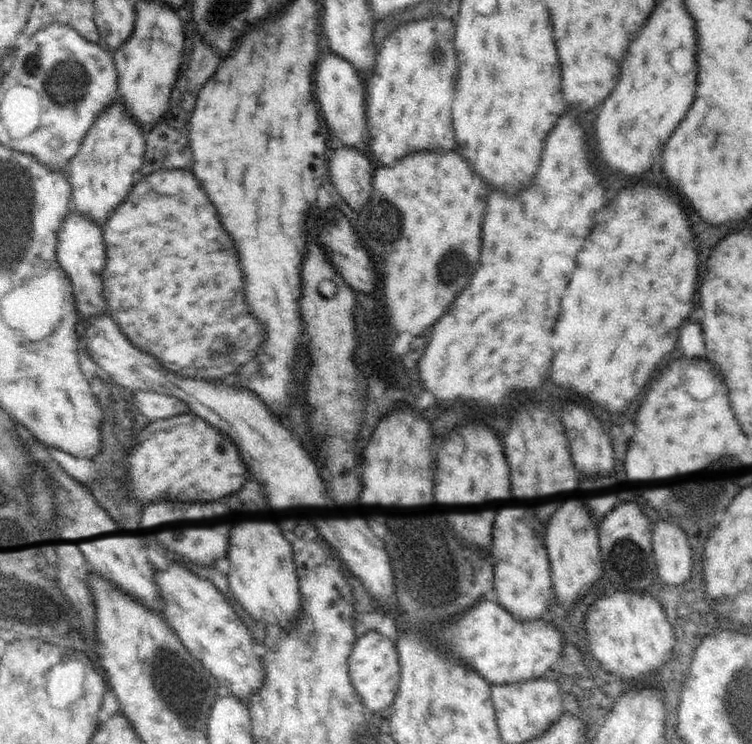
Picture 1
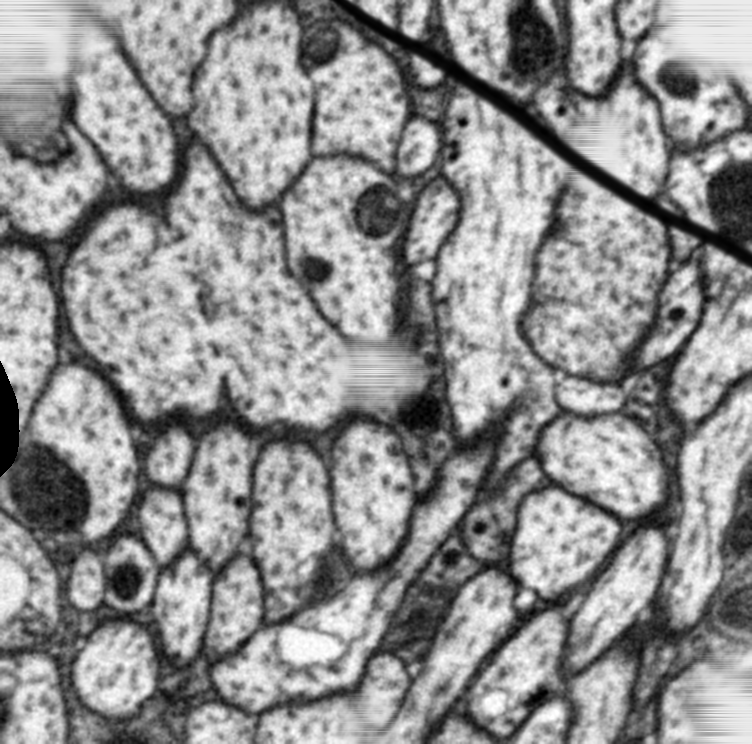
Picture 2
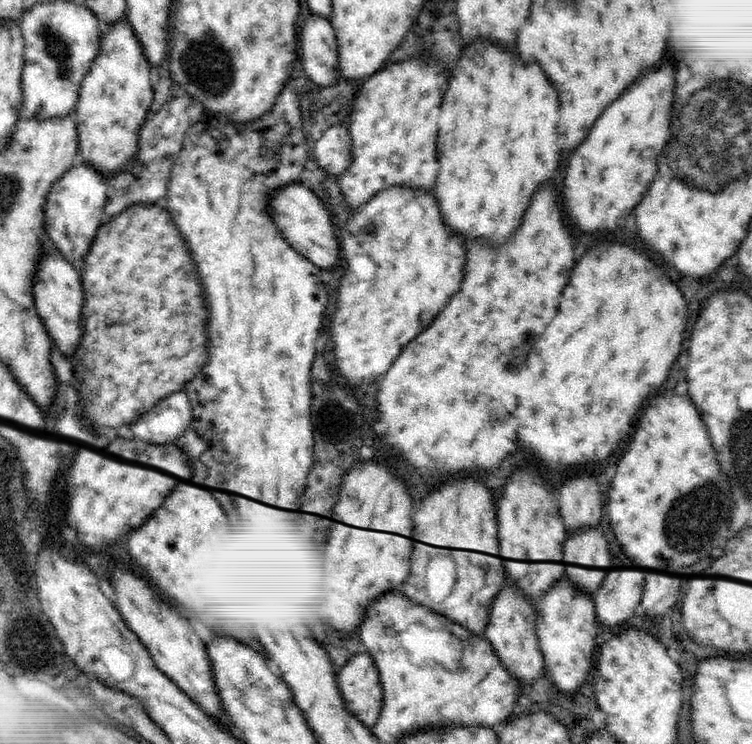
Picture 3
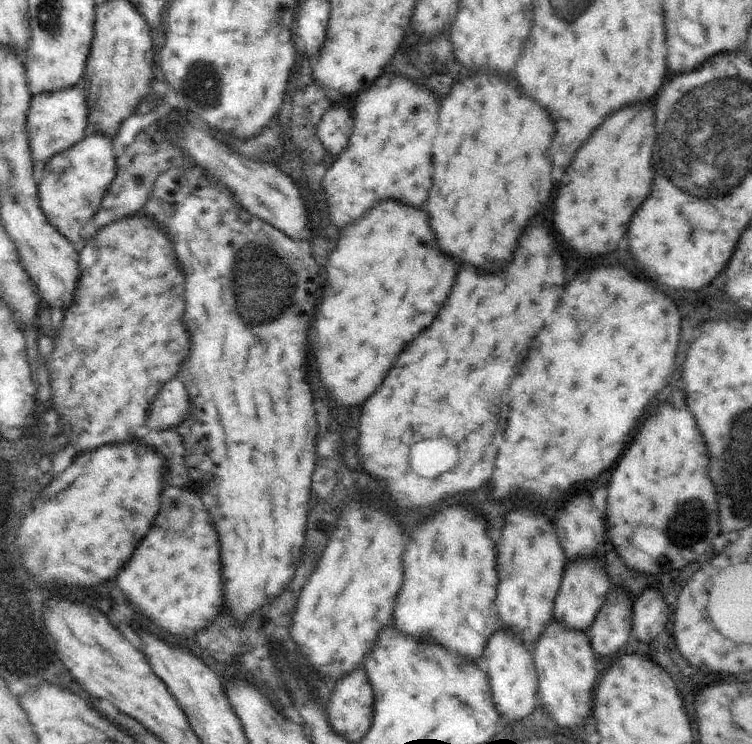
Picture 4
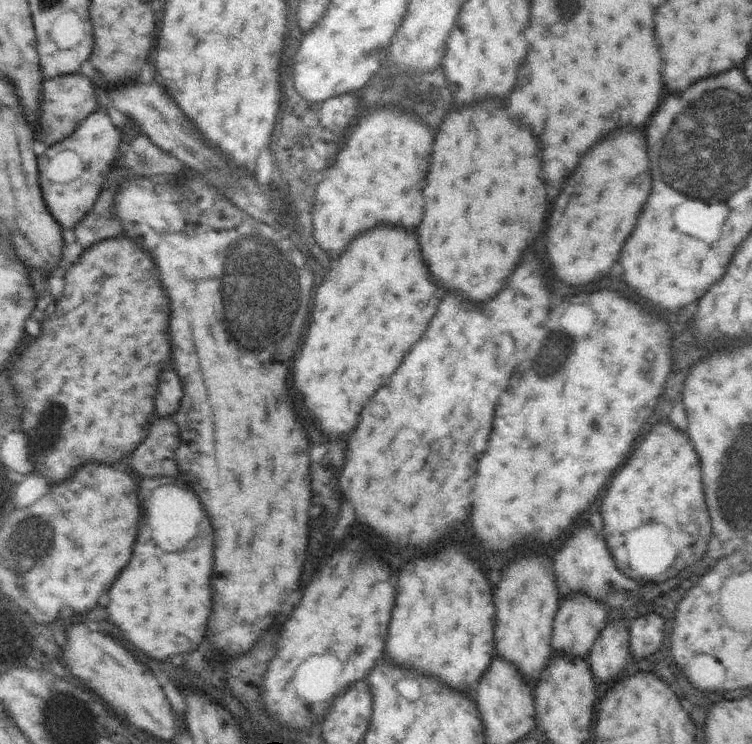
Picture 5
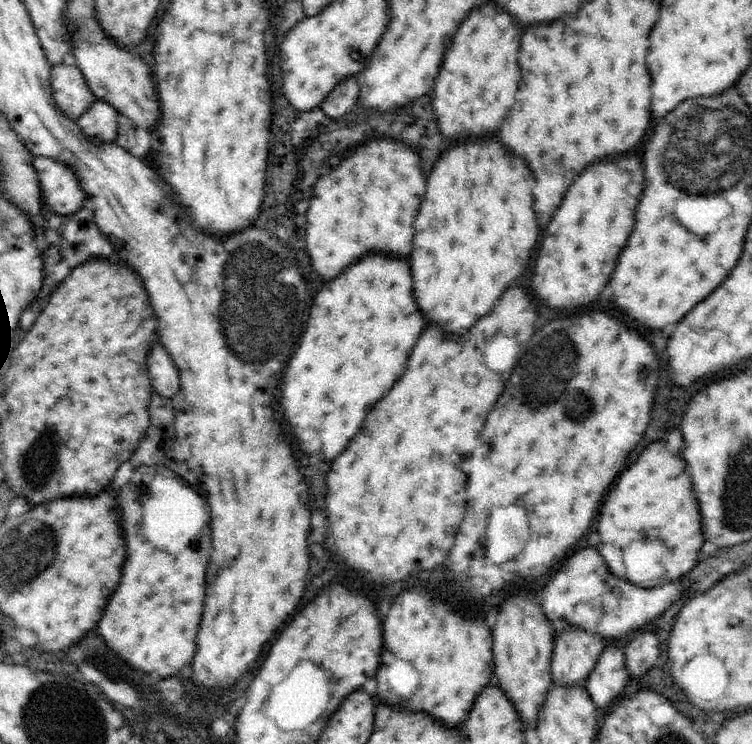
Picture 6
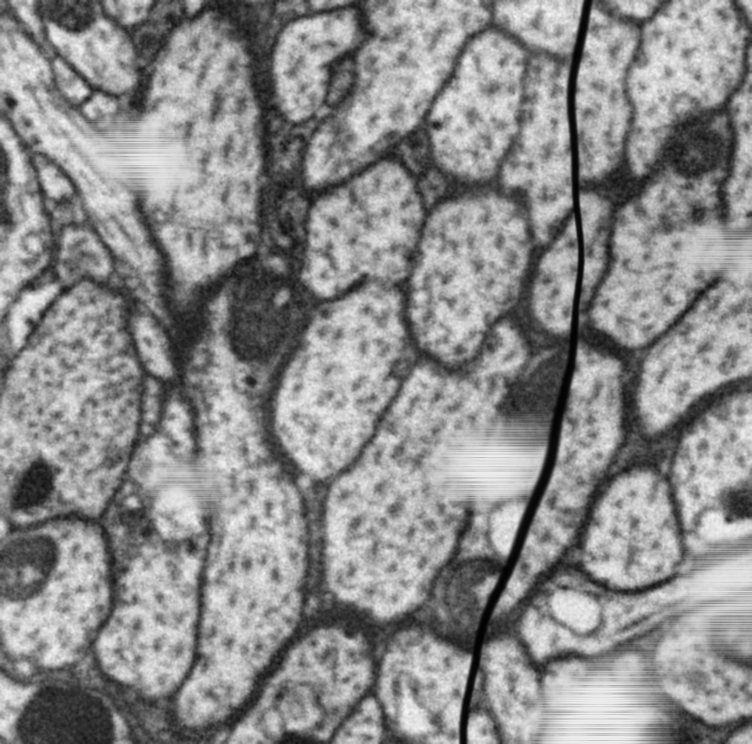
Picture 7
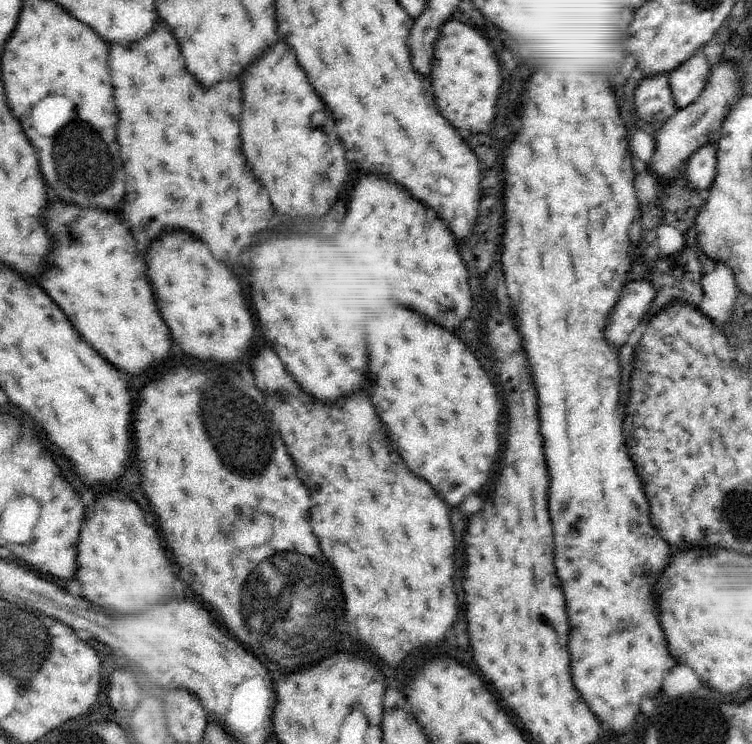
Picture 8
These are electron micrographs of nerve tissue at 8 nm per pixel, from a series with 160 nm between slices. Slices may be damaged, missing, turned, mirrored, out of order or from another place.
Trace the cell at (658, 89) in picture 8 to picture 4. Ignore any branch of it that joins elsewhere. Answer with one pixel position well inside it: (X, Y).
(71, 187)

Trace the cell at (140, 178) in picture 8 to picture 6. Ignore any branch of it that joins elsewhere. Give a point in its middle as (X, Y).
(585, 94)

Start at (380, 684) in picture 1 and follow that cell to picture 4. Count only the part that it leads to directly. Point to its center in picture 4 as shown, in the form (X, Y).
(352, 710)

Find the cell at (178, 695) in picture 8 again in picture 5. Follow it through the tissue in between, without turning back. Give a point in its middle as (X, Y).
(581, 619)

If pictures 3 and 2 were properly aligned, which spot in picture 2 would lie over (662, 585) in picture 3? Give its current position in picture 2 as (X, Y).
(92, 594)

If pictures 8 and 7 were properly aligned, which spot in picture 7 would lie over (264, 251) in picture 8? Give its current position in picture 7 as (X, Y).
(495, 252)

